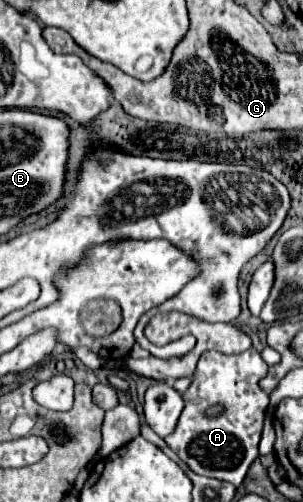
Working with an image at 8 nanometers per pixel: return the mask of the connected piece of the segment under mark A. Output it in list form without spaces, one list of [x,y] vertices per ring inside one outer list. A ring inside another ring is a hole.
[[[251,348],[247,352],[235,354],[235,356],[227,356],[215,350],[203,352],[197,364],[197,370],[193,374],[193,382],[187,388],[187,392],[183,394],[185,400],[185,410],[179,418],[179,424],[175,428],[173,434],[169,434],[165,438],[167,446],[199,476],[209,476],[209,478],[217,478],[217,480],[227,480],[235,486],[239,486],[251,466],[251,462],[259,456],[257,452],[257,444],[261,438],[261,430],[263,430],[263,420],[265,420],[265,410],[269,406],[269,396],[259,388],[259,380],[267,374],[267,364],[261,358],[259,350]],[[211,406],[221,406],[221,414],[217,416],[207,416],[207,410]]]

